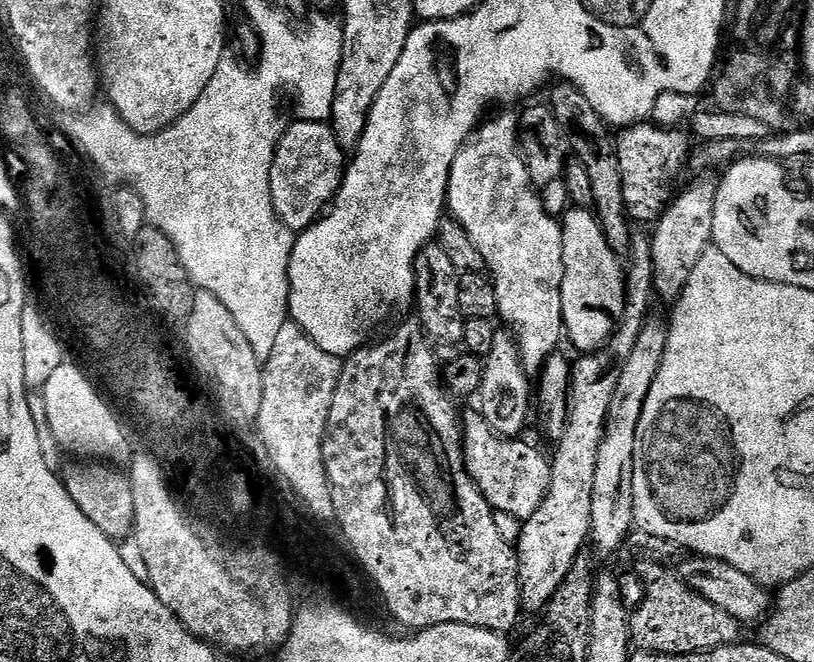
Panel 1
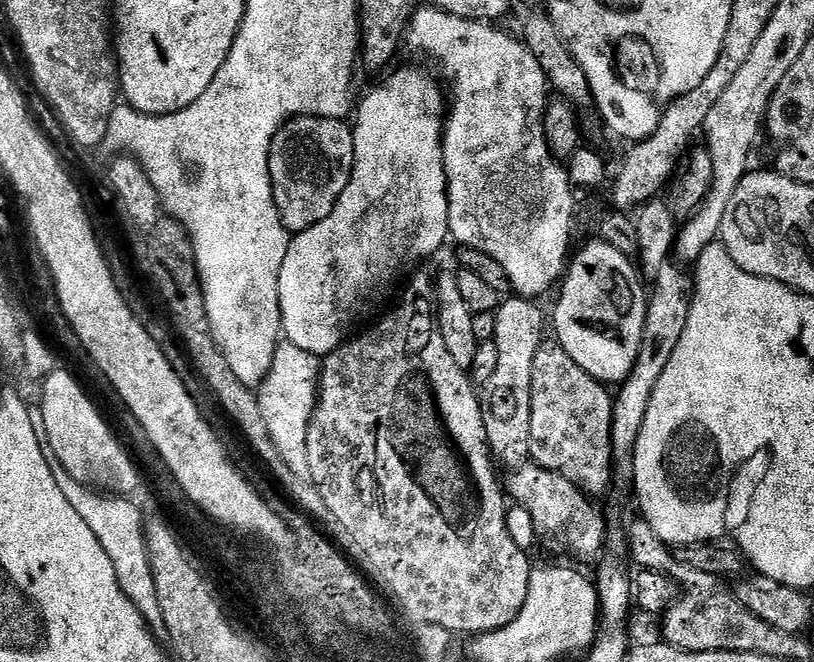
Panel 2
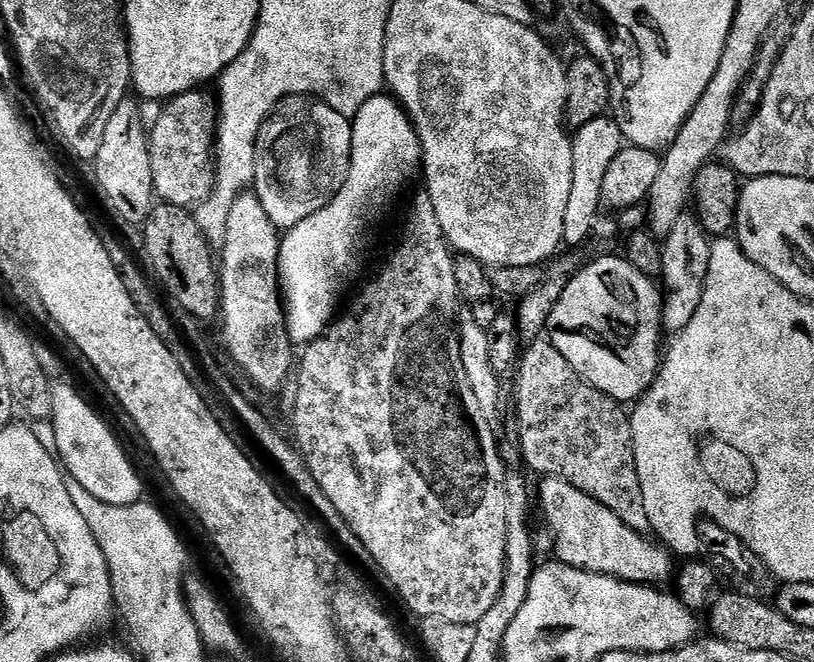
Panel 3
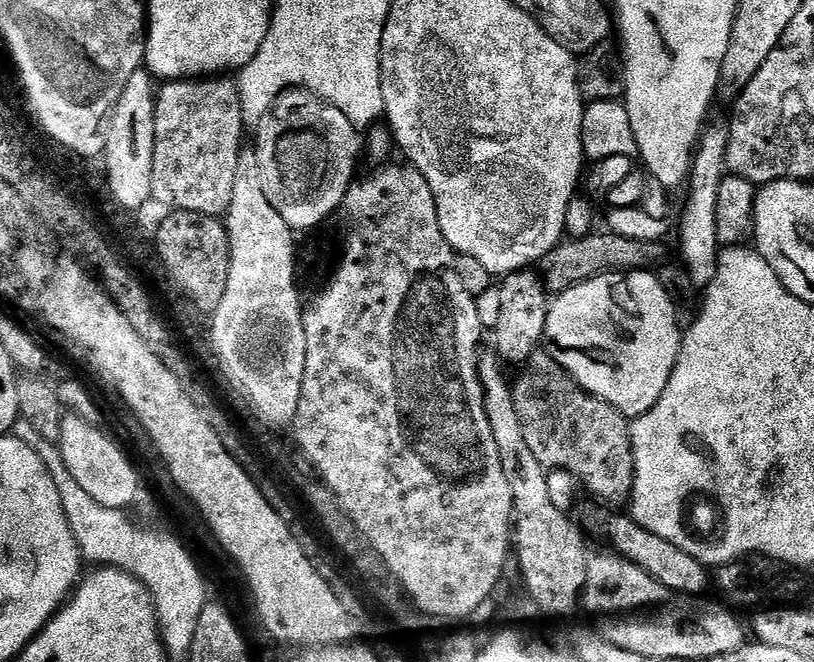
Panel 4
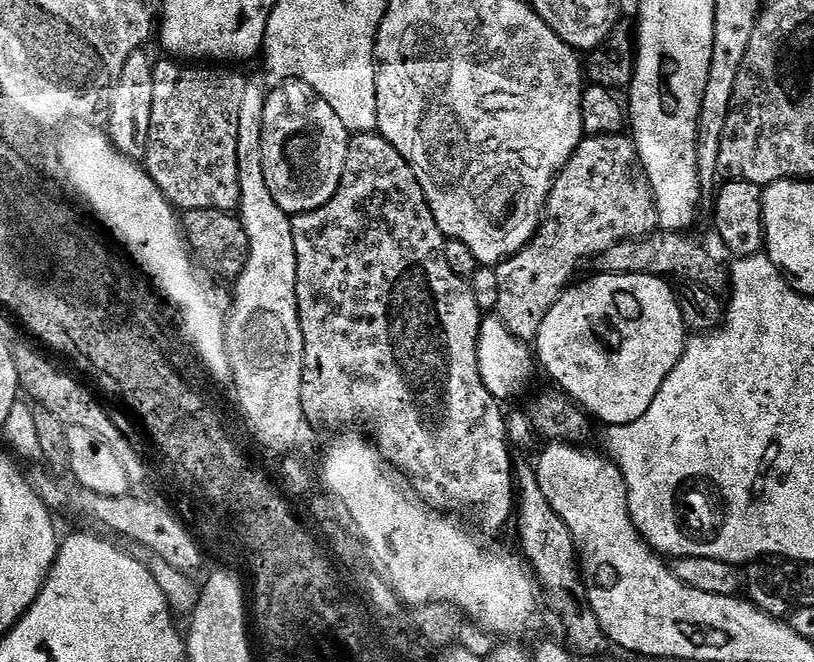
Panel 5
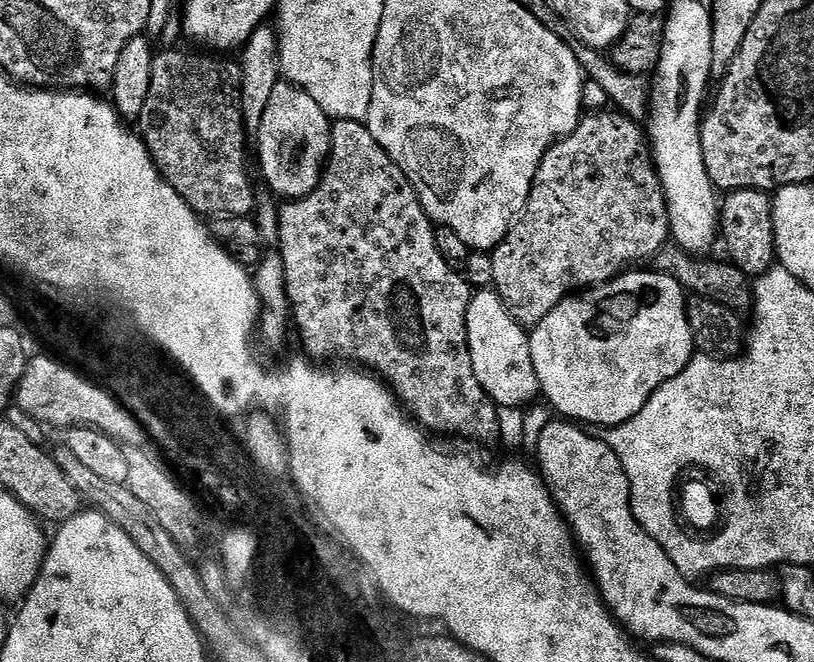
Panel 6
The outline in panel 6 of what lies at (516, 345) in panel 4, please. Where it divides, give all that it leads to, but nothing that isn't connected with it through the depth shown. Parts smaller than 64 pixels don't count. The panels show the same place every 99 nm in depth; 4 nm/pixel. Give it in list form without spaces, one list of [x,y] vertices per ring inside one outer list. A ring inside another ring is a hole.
[[[619,110],[589,111],[587,114],[581,115],[580,124],[577,125],[575,132],[571,132],[569,136],[560,137],[545,153],[536,171],[530,198],[526,202],[523,212],[520,213],[516,223],[512,225],[500,245],[492,249],[490,255],[494,262],[494,278],[492,279],[494,291],[500,296],[506,310],[516,319],[517,323],[531,330],[542,322],[542,318],[546,318],[546,314],[550,314],[550,310],[557,308],[569,296],[595,285],[605,284],[607,280],[616,279],[629,266],[639,265],[636,264],[639,260],[648,259],[649,261],[669,243],[669,240],[668,203],[664,197],[664,187],[660,184],[660,175],[656,172],[656,161],[652,158],[652,150],[646,139],[645,129]]]

